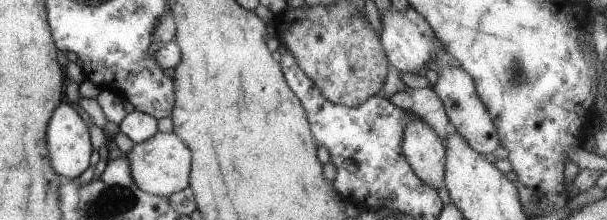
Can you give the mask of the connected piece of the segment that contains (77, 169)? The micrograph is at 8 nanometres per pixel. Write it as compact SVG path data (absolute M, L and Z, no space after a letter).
M67 100L55 109L49 121L47 147L55 171L67 181L79 177L90 166L93 148L89 128Z

